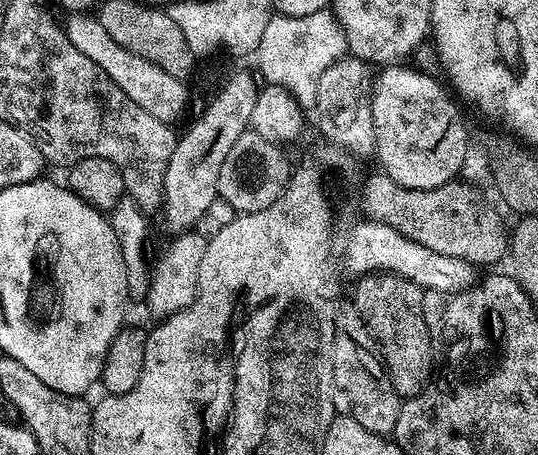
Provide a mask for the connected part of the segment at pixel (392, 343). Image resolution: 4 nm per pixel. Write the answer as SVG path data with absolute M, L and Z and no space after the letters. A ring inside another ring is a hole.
M387 273L361 275L355 282L356 299L364 303L364 315L369 323L367 326L378 344L379 354L388 369L388 376L397 396L418 395L434 375L432 372L434 341L430 337L426 317L422 313L425 288L401 275Z

